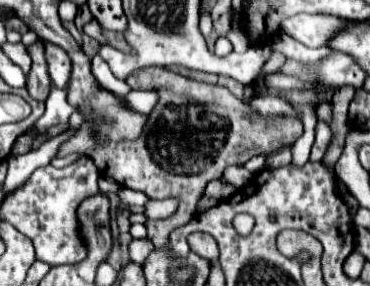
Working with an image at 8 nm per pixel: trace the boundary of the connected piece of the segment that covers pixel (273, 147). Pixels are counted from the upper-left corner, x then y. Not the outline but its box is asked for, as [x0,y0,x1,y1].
[58,66,302,246]

